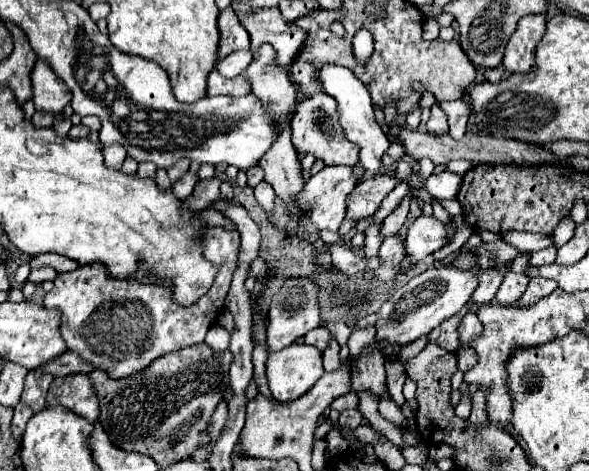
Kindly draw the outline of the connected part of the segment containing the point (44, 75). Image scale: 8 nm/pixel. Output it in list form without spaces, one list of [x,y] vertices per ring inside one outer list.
[[[37,61],[37,67],[31,73],[33,81],[33,103],[37,111],[51,113],[51,115],[61,115],[65,105],[71,103],[71,93],[69,87],[45,65],[43,61]]]

